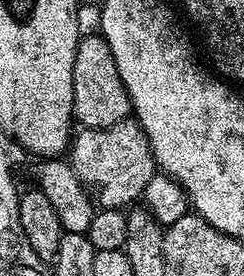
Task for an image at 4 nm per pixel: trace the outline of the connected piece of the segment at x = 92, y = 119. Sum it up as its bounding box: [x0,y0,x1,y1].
[72,33,131,130]

